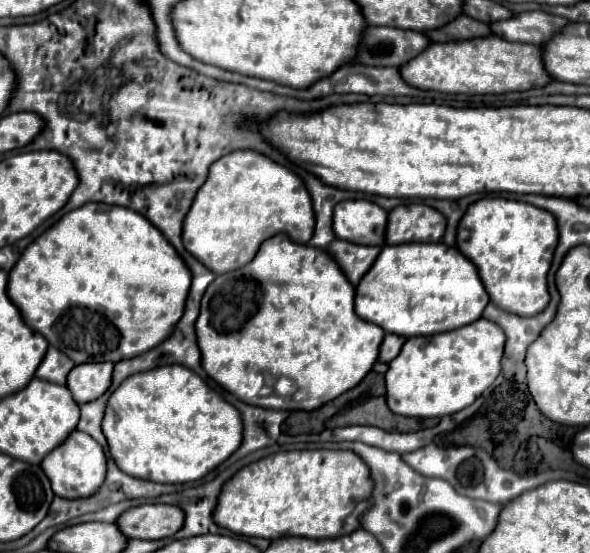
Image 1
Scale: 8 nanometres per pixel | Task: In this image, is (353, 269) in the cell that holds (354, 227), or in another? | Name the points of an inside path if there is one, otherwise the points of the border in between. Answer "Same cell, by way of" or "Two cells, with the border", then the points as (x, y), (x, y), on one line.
Two cells, with the border (336, 239), (354, 242), (355, 244), (379, 245), (382, 247)

